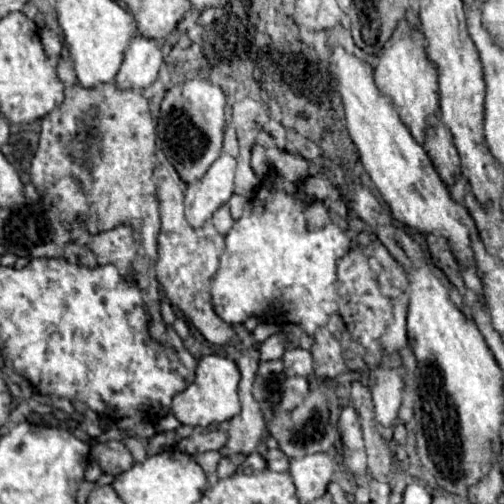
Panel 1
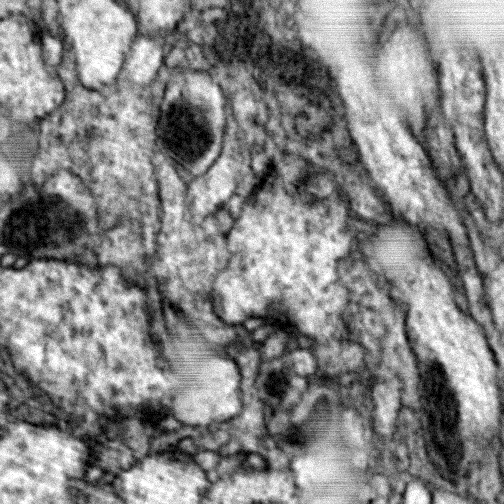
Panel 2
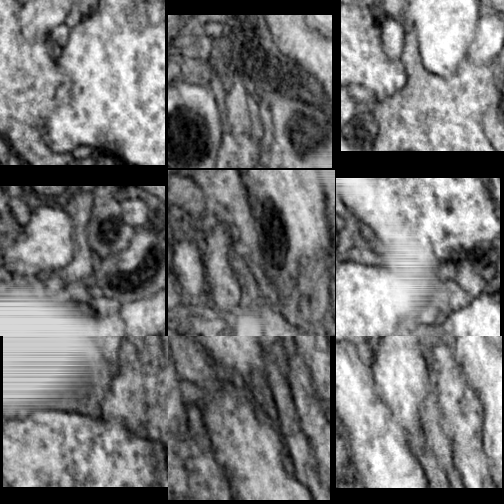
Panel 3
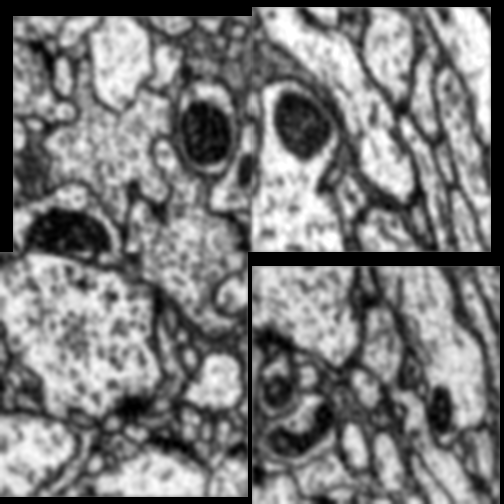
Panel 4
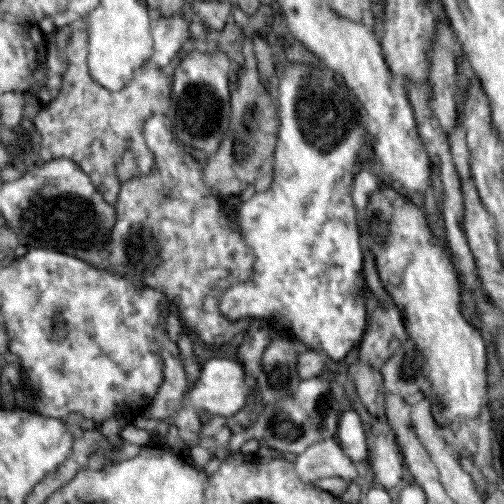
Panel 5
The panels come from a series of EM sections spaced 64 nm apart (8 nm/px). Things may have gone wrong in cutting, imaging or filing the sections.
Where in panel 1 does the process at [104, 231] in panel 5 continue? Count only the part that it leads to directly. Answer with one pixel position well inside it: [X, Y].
[40, 229]

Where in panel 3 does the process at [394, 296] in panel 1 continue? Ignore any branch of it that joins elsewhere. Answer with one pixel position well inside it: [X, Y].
[226, 195]

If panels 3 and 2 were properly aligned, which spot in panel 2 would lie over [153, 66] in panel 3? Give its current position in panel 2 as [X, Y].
[325, 238]

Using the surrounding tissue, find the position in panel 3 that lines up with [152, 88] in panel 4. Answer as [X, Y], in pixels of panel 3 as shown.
[481, 55]

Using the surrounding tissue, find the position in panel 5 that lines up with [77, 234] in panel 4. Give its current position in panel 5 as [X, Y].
[66, 211]

